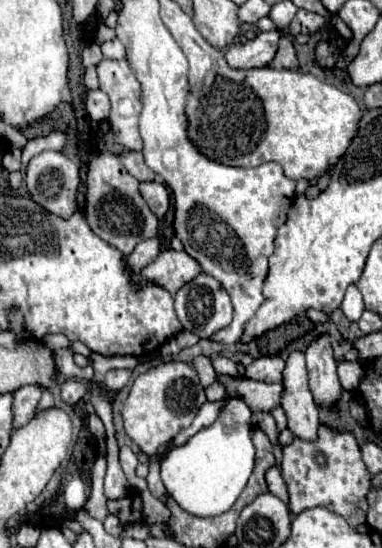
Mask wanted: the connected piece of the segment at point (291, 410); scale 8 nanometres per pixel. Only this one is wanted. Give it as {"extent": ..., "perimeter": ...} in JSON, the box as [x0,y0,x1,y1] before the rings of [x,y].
{"extent":[281,351,319,441],"perimeter":[[[301,351],[289,353],[281,385],[283,385],[281,407],[287,415],[287,427],[293,431],[295,437],[313,441],[317,437],[319,427],[319,407],[307,383],[305,353]]]}

